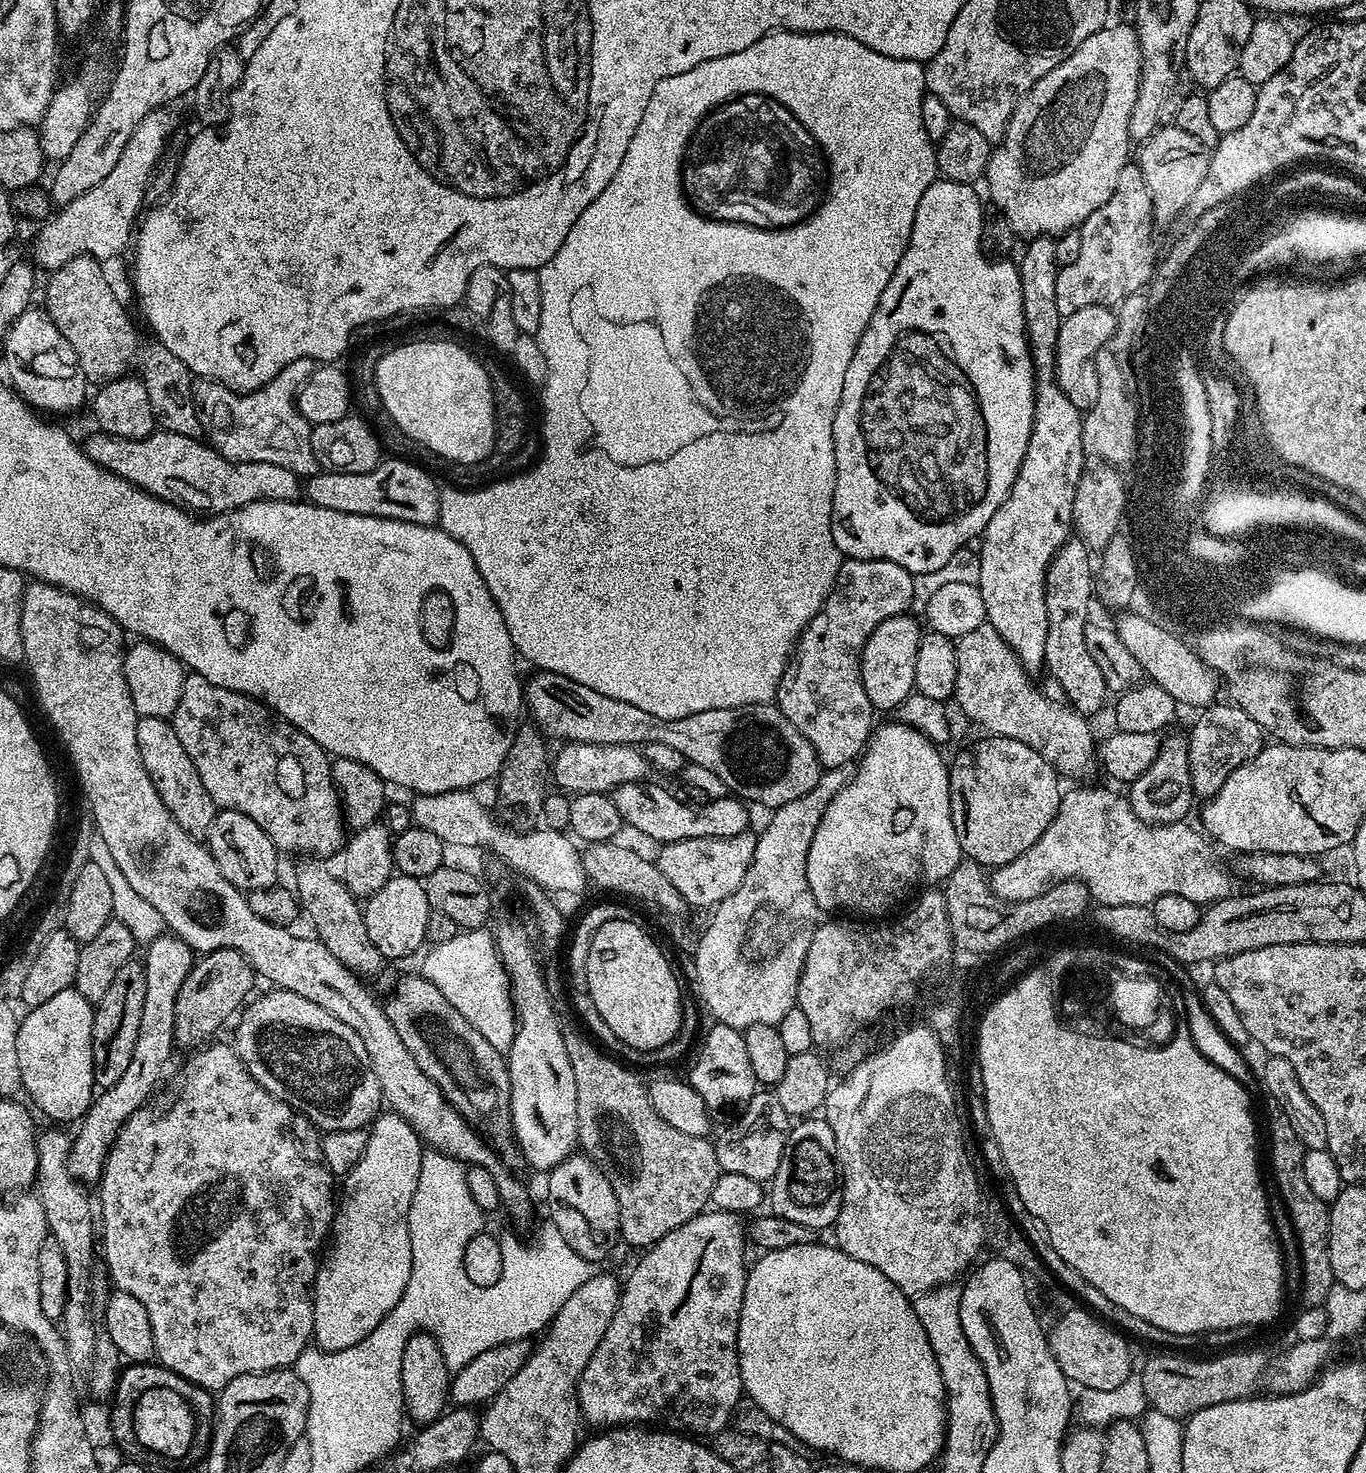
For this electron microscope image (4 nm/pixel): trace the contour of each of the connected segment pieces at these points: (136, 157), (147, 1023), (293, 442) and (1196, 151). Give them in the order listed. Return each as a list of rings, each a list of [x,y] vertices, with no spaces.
[[[162,107],[146,114],[134,134],[130,134],[130,142],[126,142],[126,150],[122,150],[122,158],[118,158],[114,170],[110,170],[98,186],[86,190],[82,198],[74,198],[74,202],[57,211],[60,213],[56,212],[39,225],[40,233],[32,240],[31,256],[37,269],[55,270],[75,256],[93,256],[98,261],[108,262],[127,244],[129,247],[141,215],[140,207],[152,183],[152,173],[161,163],[164,143],[172,132],[172,116],[168,111],[167,107]]]
[[[165,934],[159,940],[151,940],[146,946],[148,952],[142,957],[146,974],[146,998],[142,1001],[142,1019],[138,1025],[138,1038],[134,1041],[134,1054],[130,1058],[130,1067],[114,1082],[114,1086],[103,1089],[93,1099],[88,1113],[79,1121],[80,1128],[71,1137],[72,1152],[68,1155],[68,1169],[72,1175],[85,1185],[95,1185],[99,1181],[108,1151],[112,1149],[114,1138],[124,1123],[139,1108],[149,1103],[152,1091],[160,1084],[168,1063],[172,1060],[172,1048],[177,1047],[174,1038],[174,1002],[186,974],[190,974],[194,963],[192,947],[177,936]]]
[[[298,358],[298,362],[290,362],[290,366],[282,369],[268,383],[267,388],[259,388],[255,394],[247,397],[248,404],[252,408],[262,407],[264,399],[268,399],[272,403],[273,410],[276,411],[276,420],[280,424],[214,424],[212,426],[210,424],[208,440],[211,447],[230,461],[274,462],[275,465],[285,466],[301,478],[316,475],[320,467],[317,456],[313,453],[313,427],[306,422],[288,423],[291,422],[292,416],[294,420],[294,397],[317,367],[317,361]]]
[[[1161,126],[1143,141],[1138,157],[1142,170],[1142,178],[1152,195],[1152,207],[1159,211],[1160,216],[1172,216],[1172,212],[1191,205],[1194,194],[1198,194],[1198,186],[1208,173],[1210,149],[1202,146],[1198,138],[1186,134],[1186,130],[1175,126]]]

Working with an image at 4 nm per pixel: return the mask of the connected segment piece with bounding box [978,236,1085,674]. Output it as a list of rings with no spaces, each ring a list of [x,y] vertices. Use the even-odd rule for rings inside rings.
[[[1034,236],[1027,241],[1028,244],[1024,248],[1024,253],[1018,259],[1018,267],[1020,270],[1020,281],[1022,282],[1022,310],[1024,311],[1024,330],[1028,333],[1028,348],[1032,352],[1032,365],[1036,371],[1036,409],[1034,410],[1034,426],[1030,434],[1030,442],[1026,446],[1026,454],[1022,458],[1022,466],[1018,470],[1018,474],[1012,483],[1012,489],[1007,498],[1002,502],[1002,506],[998,506],[998,510],[994,510],[994,518],[990,518],[990,522],[984,528],[982,539],[978,544],[978,553],[981,560],[981,578],[979,587],[982,599],[985,602],[985,614],[987,623],[994,626],[994,630],[998,630],[998,634],[1002,634],[1002,642],[1006,642],[1006,646],[1010,646],[1010,650],[1014,650],[1017,660],[1029,674],[1036,674],[1044,668],[1044,659],[1046,658],[1046,570],[1050,566],[1050,562],[1054,558],[1054,554],[1065,542],[1073,535],[1072,515],[1074,514],[1074,494],[1078,490],[1078,482],[1080,475],[1084,473],[1084,443],[1082,442],[1082,430],[1084,429],[1084,418],[1082,412],[1074,406],[1070,399],[1066,398],[1066,394],[1062,392],[1062,387],[1056,380],[1056,343],[1058,342],[1059,328],[1061,317],[1058,314],[1058,293],[1054,291],[1054,286],[1058,286],[1058,274],[1060,273],[1060,263],[1054,258],[1054,248],[1056,241],[1051,236]]]

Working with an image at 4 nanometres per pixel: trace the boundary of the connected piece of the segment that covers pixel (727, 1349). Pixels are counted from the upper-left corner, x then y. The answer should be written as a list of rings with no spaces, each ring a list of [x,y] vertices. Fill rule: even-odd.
[[[705,1210],[690,1222],[678,1226],[678,1230],[670,1230],[670,1234],[666,1234],[666,1238],[653,1244],[641,1255],[644,1257],[633,1266],[628,1281],[626,1279],[623,1281],[618,1310],[614,1310],[614,1318],[610,1318],[610,1326],[606,1326],[606,1334],[602,1338],[602,1342],[598,1342],[598,1350],[594,1350],[594,1354],[590,1354],[590,1362],[586,1362],[586,1370],[582,1370],[582,1378],[576,1387],[576,1400],[580,1403],[580,1414],[585,1425],[593,1424],[596,1427],[593,1429],[596,1430],[617,1426],[667,1426],[673,1432],[691,1434],[696,1438],[711,1438],[729,1427],[734,1406],[738,1406],[744,1392],[736,1349],[746,1275],[746,1267],[743,1264],[746,1224],[743,1222],[744,1220],[734,1213]]]

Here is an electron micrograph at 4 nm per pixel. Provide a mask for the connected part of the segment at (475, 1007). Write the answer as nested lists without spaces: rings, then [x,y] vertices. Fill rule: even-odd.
[[[484,928],[460,930],[454,938],[429,947],[427,952],[422,975],[446,994],[446,1002],[450,1002],[450,1006],[454,1006],[454,1010],[458,1010],[458,1014],[462,1014],[466,1022],[474,1024],[478,1034],[482,1034],[482,1038],[486,1038],[490,1046],[494,1046],[499,1052],[507,1053],[509,1046],[514,1042],[518,1012],[514,1007],[514,989],[508,978],[508,969],[500,961],[500,952],[496,949],[493,933]]]

